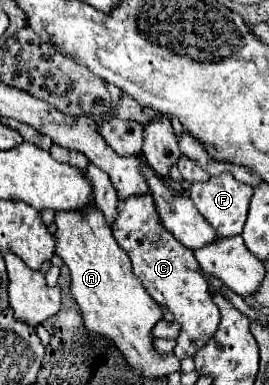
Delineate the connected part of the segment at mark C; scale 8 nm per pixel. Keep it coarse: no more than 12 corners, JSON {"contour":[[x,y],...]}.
{"contour":[[149,194],[121,200],[113,226],[133,272],[181,326],[179,360],[221,320],[195,260]]}

